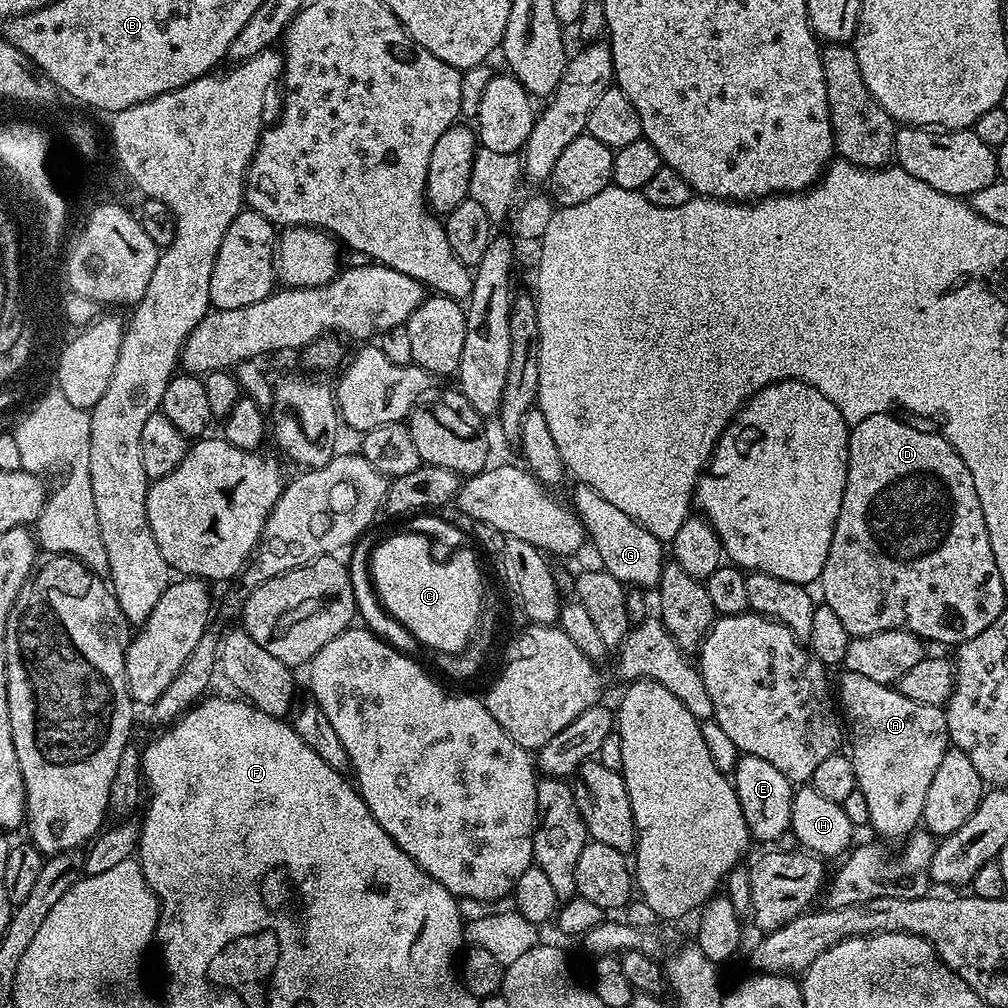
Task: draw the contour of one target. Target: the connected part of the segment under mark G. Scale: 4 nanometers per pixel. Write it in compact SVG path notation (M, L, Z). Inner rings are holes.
M577 483L575 487L570 507L583 526L585 537L596 547L604 571L614 574L614 578L625 585L637 584L640 588L655 589L660 583L660 575L666 563L665 545L648 530L638 526L634 518L629 518L623 510L606 502L606 498L602 498L594 486Z

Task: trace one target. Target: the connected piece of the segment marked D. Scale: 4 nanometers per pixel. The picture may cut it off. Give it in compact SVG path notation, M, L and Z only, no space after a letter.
M887 411L870 414L870 418L862 418L862 422L851 425L848 433L848 473L846 490L842 494L842 510L838 510L834 538L830 542L830 554L826 554L826 566L822 566L818 589L824 595L821 596L823 603L828 604L830 610L838 614L842 626L846 626L849 637L869 636L891 628L914 626L916 634L927 641L937 640L940 644L958 646L961 641L969 640L986 630L986 626L990 626L994 618L1006 611L1006 590L1002 586L1002 574L998 574L998 562L994 562L994 550L990 550L990 534L986 530L982 502L978 502L978 490L974 490L974 478L970 478L970 470L966 470L966 462L958 458L954 446L950 446L943 434L939 431L923 432L896 416L888 415L892 414Z

